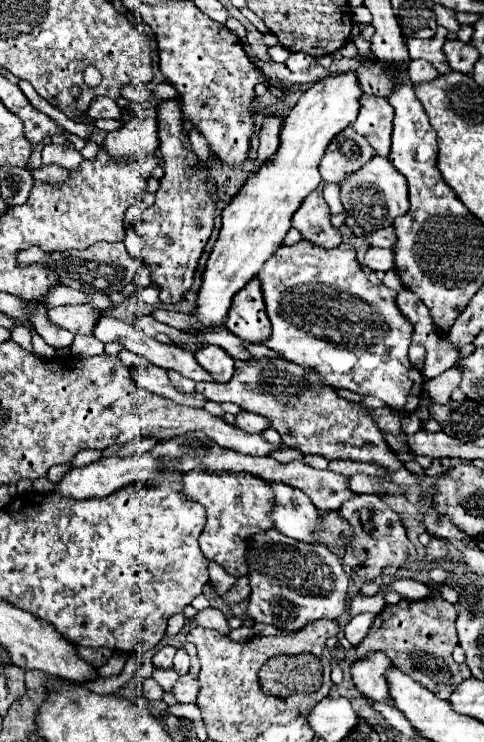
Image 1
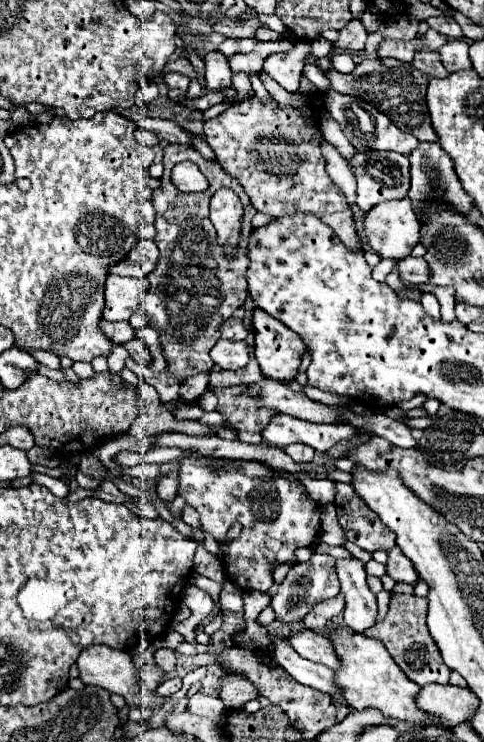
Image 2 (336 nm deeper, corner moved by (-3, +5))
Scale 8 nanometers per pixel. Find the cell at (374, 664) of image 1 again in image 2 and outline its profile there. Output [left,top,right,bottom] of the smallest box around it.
[289,629,339,671]

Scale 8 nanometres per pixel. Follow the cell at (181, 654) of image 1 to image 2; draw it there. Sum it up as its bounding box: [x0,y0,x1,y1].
[157,677,181,697]

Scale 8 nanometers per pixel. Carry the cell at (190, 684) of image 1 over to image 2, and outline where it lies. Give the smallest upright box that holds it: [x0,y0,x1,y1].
[219,673,259,709]

